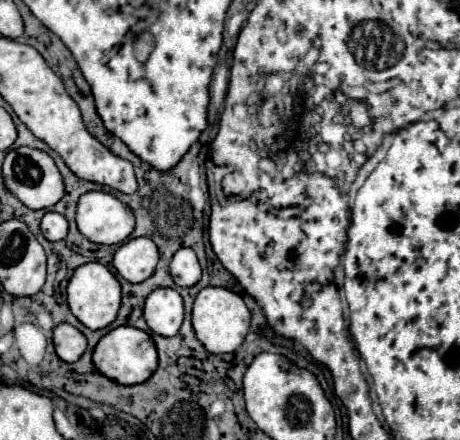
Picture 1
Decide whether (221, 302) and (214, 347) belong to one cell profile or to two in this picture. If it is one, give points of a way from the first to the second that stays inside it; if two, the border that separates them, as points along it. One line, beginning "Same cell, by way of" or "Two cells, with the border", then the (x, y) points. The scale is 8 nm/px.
Same cell, by way of (223, 325)

